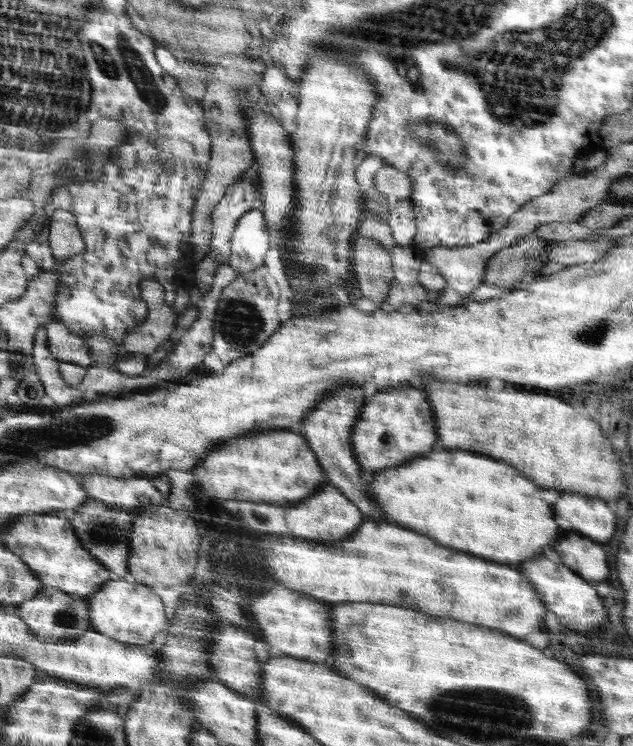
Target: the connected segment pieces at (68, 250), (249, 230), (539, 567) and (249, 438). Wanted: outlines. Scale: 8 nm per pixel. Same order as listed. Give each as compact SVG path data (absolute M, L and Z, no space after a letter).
M55 210L51 218L48 218L47 225L53 254L58 263L85 252L74 213L69 210Z
M249 210L238 221L232 240L232 259L227 265L238 274L263 266L264 256L272 247L268 230L263 211Z
M542 556L542 558L532 558L530 562L518 564L518 570L526 570L526 574L530 574L528 577L536 587L537 594L544 599L545 606L550 606L550 612L560 617L560 624L565 628L584 632L588 628L594 630L604 626L608 616L606 616L606 608L598 600L596 589L592 588L592 584L588 584L584 578L580 578L580 575L576 576L566 565L560 566Z
M288 430L250 433L245 437L224 441L217 446L217 449L206 453L205 457L201 458L201 464L198 464L191 472L197 474L197 481L193 487L194 494L200 494L201 497L210 496L225 501L265 502L278 506L296 505L298 501L312 497L318 489L321 489L322 485L329 484L304 435L302 433L295 434Z

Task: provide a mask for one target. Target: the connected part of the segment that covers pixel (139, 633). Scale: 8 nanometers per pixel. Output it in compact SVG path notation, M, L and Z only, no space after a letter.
M119 578L109 582L98 593L86 599L89 601L93 629L127 645L148 645L158 632L166 628L164 626L166 614L164 614L162 600L144 585Z

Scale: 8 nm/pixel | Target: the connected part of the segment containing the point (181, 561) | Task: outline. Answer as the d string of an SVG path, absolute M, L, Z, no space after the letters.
M147 506L141 508L134 514L136 522L134 522L132 530L132 538L129 552L128 572L132 574L134 579L141 580L142 583L153 586L153 584L164 584L164 587L178 586L188 582L190 574L196 568L196 560L198 560L198 530L196 530L196 522L188 516L188 512L178 512L168 507L163 506Z

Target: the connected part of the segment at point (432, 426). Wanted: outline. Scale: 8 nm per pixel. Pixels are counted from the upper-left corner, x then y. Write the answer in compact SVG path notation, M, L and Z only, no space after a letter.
M416 386L369 390L365 403L366 414L362 414L358 430L354 430L354 442L358 442L358 458L362 458L366 478L370 478L370 481L382 469L404 465L434 451L434 444L440 440L440 435L432 403L425 391Z

